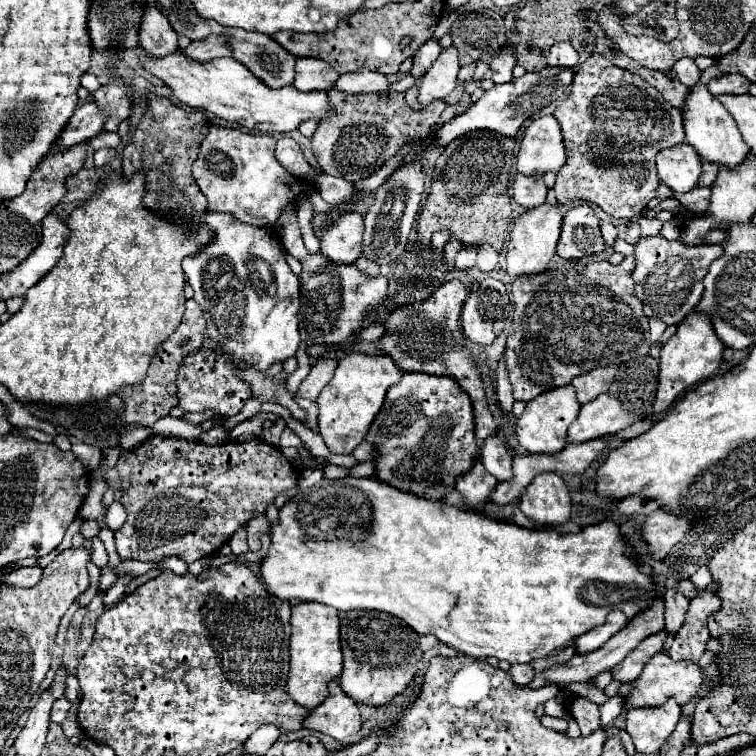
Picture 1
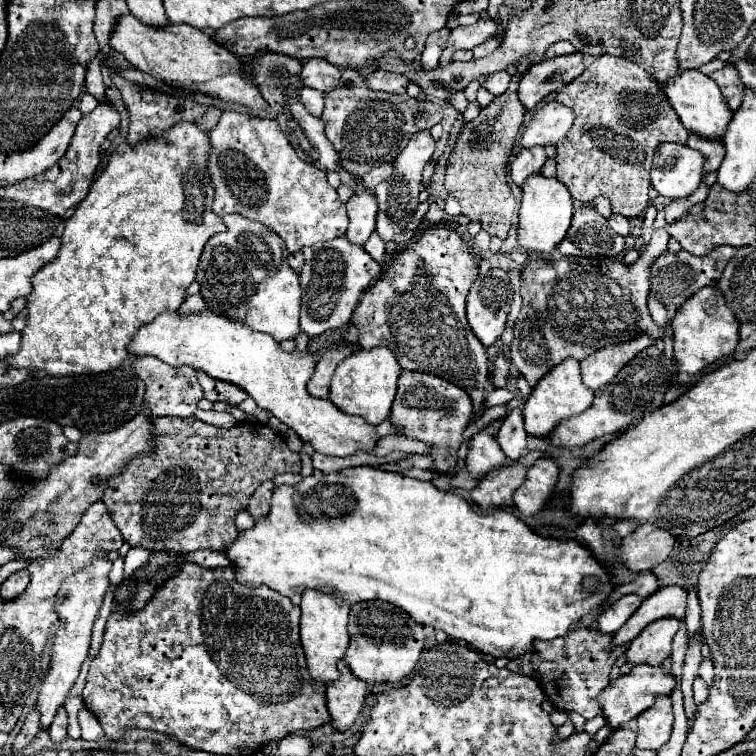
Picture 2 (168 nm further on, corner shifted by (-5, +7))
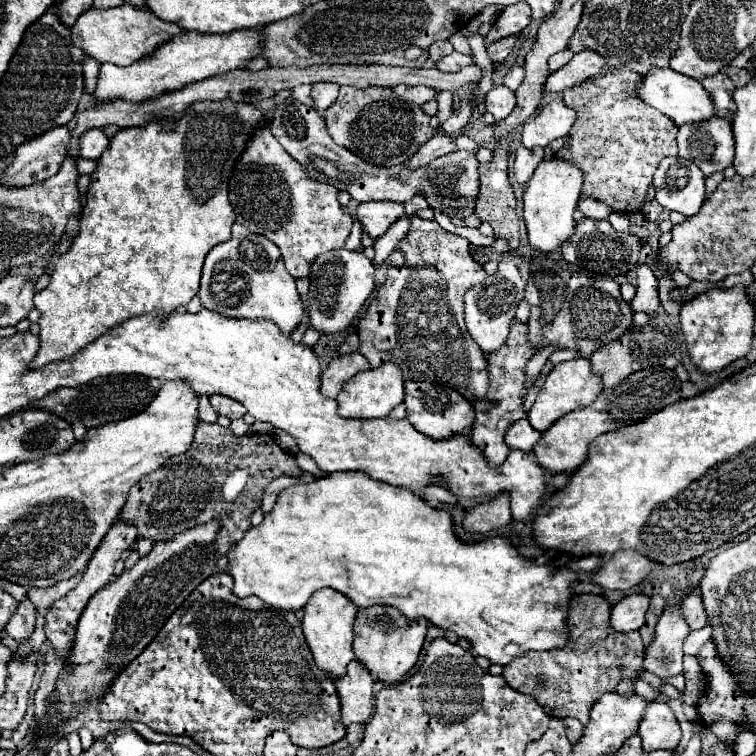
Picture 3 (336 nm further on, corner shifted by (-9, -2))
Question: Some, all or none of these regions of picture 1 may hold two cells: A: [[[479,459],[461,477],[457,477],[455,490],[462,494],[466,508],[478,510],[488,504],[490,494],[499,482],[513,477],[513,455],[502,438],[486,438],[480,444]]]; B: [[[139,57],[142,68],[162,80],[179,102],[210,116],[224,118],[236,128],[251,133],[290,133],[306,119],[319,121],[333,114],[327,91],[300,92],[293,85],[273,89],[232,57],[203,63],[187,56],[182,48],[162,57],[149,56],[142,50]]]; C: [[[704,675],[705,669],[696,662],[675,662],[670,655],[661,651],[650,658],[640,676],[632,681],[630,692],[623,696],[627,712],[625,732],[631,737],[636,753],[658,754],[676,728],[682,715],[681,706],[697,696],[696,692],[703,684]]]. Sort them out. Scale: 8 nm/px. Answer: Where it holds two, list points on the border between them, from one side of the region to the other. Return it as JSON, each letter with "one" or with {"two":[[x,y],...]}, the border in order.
{"A":{"two":[[479,458],[481,463],[499,481]]},"B":"one","C":{"two":[[680,706],[672,697],[669,697],[660,705],[631,706],[626,710]]}}

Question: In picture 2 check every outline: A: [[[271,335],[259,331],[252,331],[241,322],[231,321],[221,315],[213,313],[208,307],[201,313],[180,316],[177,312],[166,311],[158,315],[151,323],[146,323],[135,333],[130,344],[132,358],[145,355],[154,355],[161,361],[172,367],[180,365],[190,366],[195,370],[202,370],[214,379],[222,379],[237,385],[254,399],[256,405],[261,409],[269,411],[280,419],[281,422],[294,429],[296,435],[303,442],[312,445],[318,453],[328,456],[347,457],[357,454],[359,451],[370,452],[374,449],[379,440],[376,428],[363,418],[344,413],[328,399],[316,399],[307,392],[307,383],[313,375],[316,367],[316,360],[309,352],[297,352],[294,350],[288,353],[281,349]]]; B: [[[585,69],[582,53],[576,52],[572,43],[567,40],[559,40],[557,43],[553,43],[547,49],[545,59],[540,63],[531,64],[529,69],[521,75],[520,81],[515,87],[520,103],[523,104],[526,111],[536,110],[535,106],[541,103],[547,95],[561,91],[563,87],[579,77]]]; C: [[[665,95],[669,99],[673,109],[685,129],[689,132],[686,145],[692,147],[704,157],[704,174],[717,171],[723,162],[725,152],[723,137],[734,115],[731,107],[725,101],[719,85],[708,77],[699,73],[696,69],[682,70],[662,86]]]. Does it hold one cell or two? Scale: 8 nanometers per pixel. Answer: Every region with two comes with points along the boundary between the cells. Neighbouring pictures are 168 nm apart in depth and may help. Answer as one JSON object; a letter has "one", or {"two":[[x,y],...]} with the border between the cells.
{"A":"one","B":{"two":[[575,52],[560,54],[545,58]]},"C":{"two":[[689,134],[693,133],[702,138],[721,142]]}}

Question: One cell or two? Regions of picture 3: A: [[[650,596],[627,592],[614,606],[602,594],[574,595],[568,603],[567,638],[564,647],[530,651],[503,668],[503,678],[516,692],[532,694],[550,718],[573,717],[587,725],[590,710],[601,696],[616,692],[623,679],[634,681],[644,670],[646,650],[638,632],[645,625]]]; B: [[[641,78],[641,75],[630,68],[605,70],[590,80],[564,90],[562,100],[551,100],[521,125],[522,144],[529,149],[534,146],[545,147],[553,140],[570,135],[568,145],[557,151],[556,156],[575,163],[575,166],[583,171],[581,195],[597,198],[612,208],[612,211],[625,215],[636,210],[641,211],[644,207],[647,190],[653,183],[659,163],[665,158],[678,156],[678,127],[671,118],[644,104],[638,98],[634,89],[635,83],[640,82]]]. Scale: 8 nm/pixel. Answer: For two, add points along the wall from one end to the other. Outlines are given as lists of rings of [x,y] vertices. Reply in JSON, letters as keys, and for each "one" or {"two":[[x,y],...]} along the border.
{"A":{"two":[[613,606],[610,611],[610,625],[617,631],[637,631]]},"B":{"two":[[562,99],[575,113],[574,121],[569,130],[570,134]]}}

